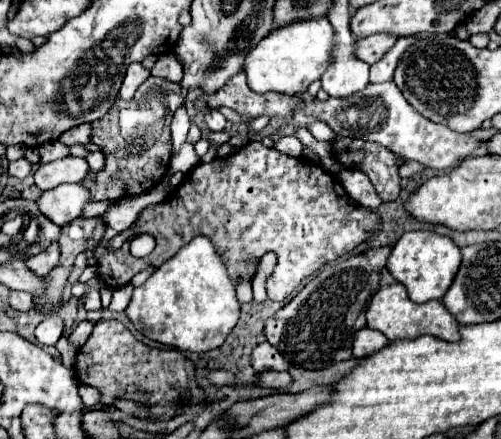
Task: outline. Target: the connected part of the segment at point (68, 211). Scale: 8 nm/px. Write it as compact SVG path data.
M58 185L56 189L44 191L38 199L38 209L56 225L66 225L68 221L80 217L82 207L88 203L88 191L78 185Z

